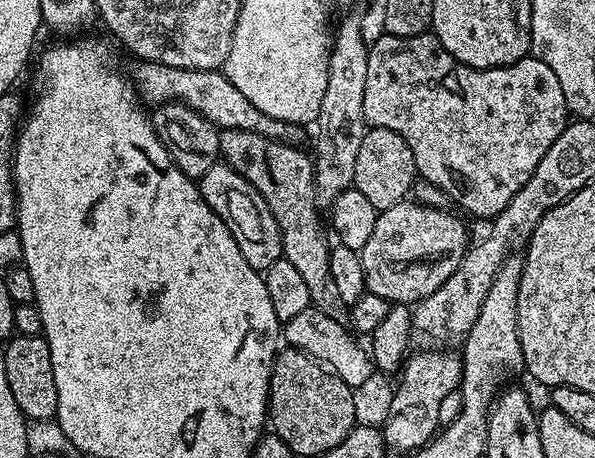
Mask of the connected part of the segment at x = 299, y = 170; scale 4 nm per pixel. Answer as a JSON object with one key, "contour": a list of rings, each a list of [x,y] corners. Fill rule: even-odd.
{"contour":[[[224,129],[219,134],[222,164],[233,167],[237,175],[249,179],[261,195],[270,220],[272,217],[279,224],[279,233],[283,236],[282,260],[293,263],[302,281],[309,286],[312,306],[333,319],[346,322],[349,309],[337,295],[333,271],[329,271],[333,245],[327,242],[324,218],[323,221],[319,218],[321,206],[315,199],[315,167],[312,158],[308,154],[306,157],[299,148],[298,144],[274,141],[253,131]]]}

